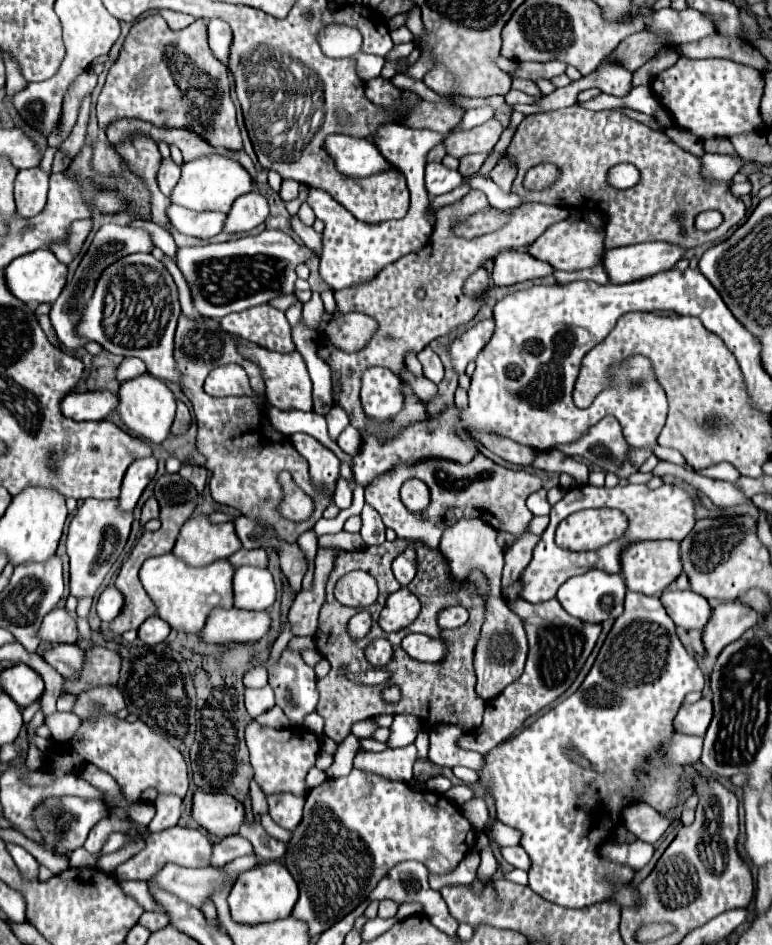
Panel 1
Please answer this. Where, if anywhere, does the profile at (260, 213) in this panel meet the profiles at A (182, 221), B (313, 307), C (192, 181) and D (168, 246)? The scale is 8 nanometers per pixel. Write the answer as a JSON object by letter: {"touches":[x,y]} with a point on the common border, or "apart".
{"A":{"touches":[224,222]},"B":"apart","C":{"touches":[237,199]},"D":"apart"}

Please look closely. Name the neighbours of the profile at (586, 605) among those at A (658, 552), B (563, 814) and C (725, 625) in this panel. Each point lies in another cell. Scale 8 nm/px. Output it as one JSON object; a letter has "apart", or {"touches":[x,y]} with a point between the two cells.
{"A":{"touches":[623,580]},"B":{"touches":[622,604]},"C":"apart"}

